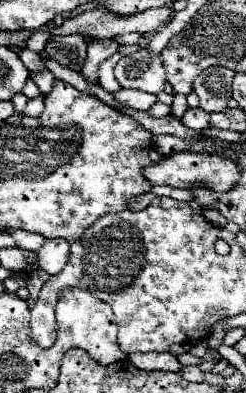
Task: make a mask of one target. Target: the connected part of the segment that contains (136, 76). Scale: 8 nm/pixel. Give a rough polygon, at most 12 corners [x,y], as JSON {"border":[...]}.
{"border":[[141,47],[121,57],[115,77],[125,89],[165,89],[161,55]]}

